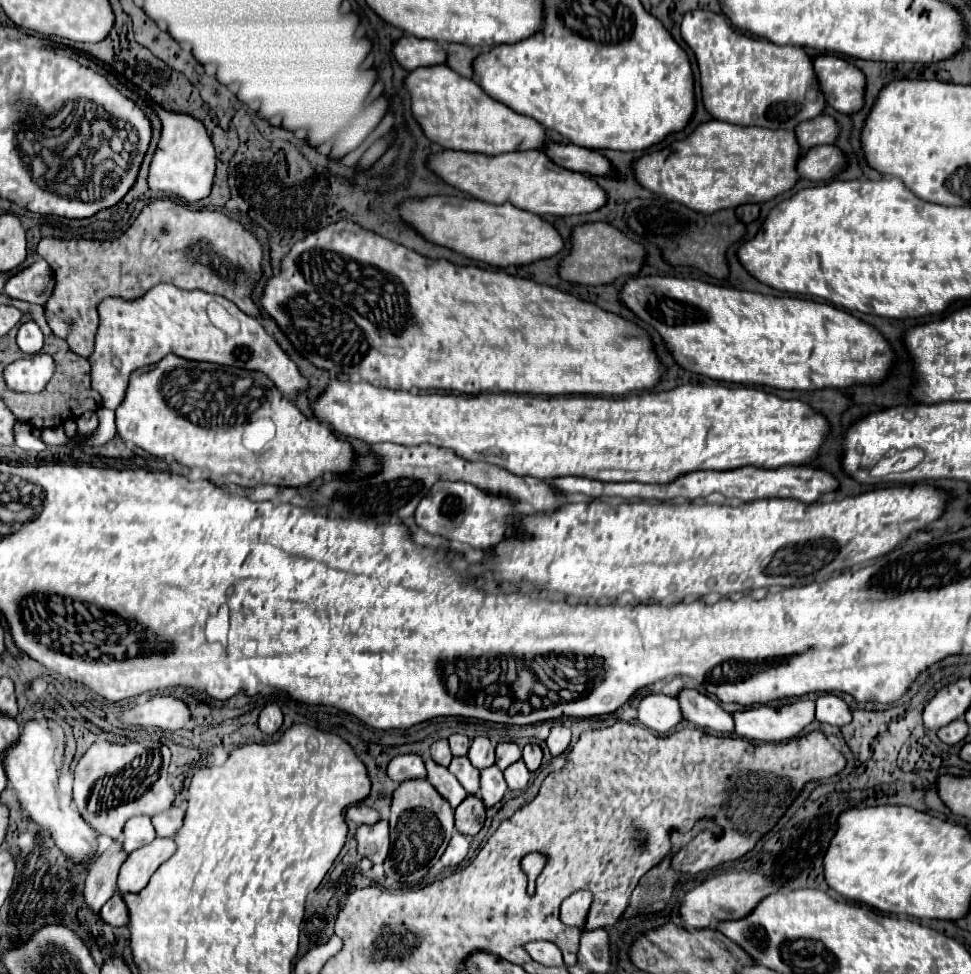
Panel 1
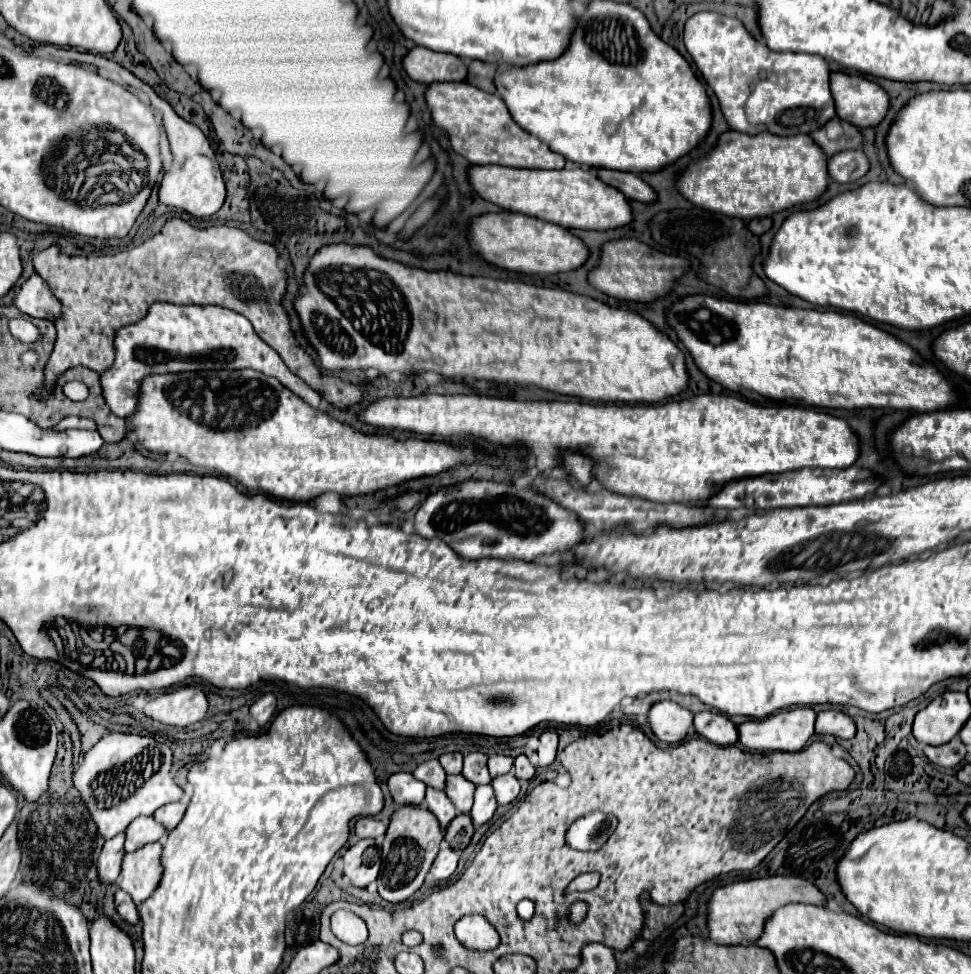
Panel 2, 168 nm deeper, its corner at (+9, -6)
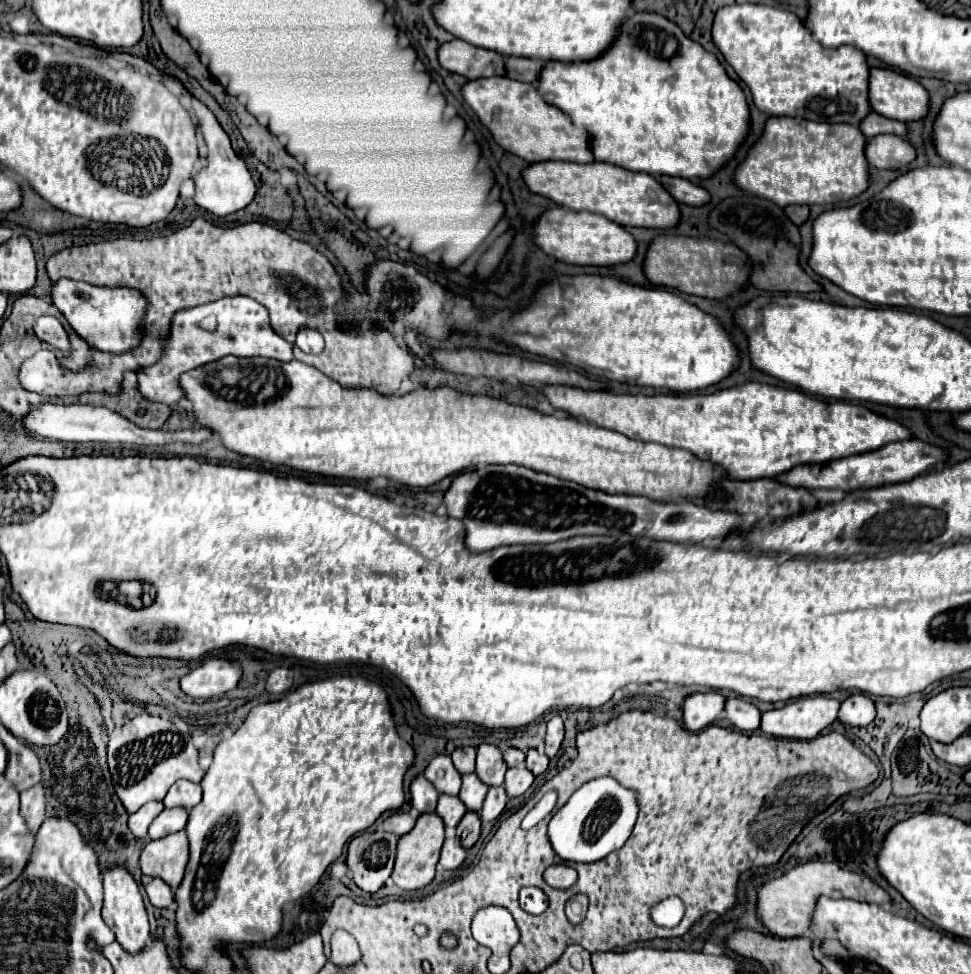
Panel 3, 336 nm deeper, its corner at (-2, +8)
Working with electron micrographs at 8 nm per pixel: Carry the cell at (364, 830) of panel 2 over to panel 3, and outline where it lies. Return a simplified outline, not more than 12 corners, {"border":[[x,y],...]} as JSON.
{"border":[[391,813],[383,829],[403,837],[415,827],[411,813]]}

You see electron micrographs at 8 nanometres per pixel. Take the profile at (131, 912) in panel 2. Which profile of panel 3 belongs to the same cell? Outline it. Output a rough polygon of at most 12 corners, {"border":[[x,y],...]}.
{"border":[[143,875],[145,891],[155,907],[175,903],[163,879]]}

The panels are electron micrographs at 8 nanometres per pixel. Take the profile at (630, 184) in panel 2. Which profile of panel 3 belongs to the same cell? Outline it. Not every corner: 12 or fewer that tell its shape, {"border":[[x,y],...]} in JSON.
{"border":[[659,177],[665,189],[685,205],[703,207],[711,195],[681,177]]}

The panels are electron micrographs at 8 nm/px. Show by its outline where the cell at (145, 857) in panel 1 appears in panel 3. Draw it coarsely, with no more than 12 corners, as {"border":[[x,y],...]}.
{"border":[[185,831],[149,841],[141,853],[143,875],[173,889],[189,861]]}

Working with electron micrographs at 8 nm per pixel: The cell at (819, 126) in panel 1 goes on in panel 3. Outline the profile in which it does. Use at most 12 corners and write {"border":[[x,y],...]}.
{"border":[[871,113],[861,131],[865,137],[879,133],[893,133],[905,137],[907,123],[887,119],[879,113]]}

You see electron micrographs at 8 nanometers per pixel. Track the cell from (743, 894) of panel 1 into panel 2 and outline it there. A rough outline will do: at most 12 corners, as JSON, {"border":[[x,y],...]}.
{"border":[[772,875],[716,887],[708,937],[754,943],[782,905],[824,895],[806,879]]}

